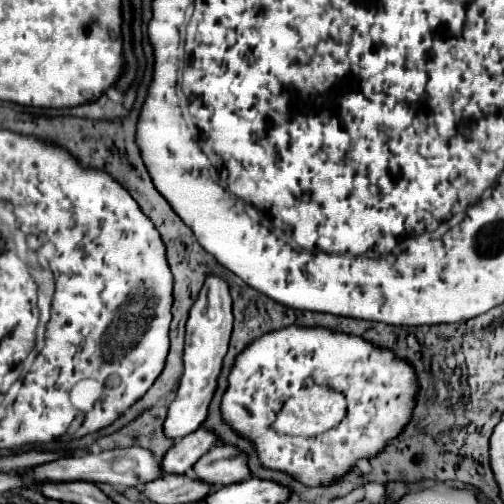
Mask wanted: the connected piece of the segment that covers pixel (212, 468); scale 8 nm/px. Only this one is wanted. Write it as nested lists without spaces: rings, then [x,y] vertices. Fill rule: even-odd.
[[[216,445],[204,453],[192,467],[192,477],[196,481],[208,483],[210,487],[224,487],[238,483],[250,475],[246,467],[246,457],[228,445]]]

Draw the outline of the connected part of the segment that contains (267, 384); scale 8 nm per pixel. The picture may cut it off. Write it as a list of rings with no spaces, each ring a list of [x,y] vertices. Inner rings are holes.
[[[288,325],[276,331],[270,331],[266,335],[260,335],[236,355],[234,365],[228,373],[228,387],[222,395],[220,415],[222,415],[222,421],[238,437],[254,445],[260,465],[264,469],[286,473],[298,483],[302,483],[304,487],[330,487],[340,479],[344,479],[360,459],[376,457],[380,451],[386,449],[386,445],[392,439],[396,439],[404,431],[404,427],[412,419],[418,393],[420,393],[420,383],[416,377],[416,369],[406,359],[394,355],[394,351],[390,351],[388,347],[378,347],[358,335],[336,333],[326,327]],[[290,435],[314,437],[314,439],[294,439]]]

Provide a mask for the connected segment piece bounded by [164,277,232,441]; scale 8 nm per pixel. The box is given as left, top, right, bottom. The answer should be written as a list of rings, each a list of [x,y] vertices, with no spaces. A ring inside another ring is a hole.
[[[206,279],[198,301],[190,309],[190,319],[186,323],[186,347],[184,347],[184,375],[180,379],[180,387],[176,391],[176,399],[168,407],[168,415],[164,421],[164,435],[172,441],[194,433],[202,421],[206,419],[208,403],[216,389],[216,379],[222,367],[222,359],[228,351],[228,339],[232,333],[232,299],[228,293],[228,285],[218,279]]]

